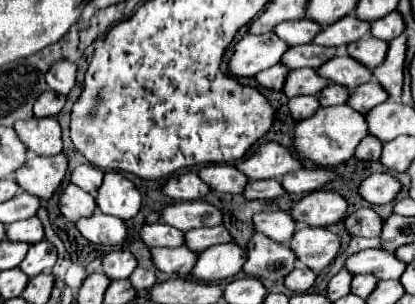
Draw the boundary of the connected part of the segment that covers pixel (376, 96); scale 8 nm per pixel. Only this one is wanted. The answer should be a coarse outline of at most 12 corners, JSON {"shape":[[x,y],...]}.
{"shape":[[375,81],[351,89],[347,105],[365,115],[387,101]]}

